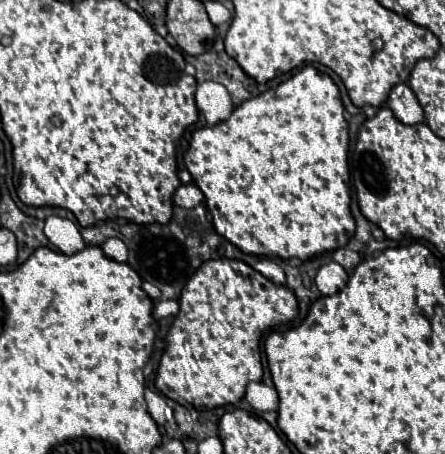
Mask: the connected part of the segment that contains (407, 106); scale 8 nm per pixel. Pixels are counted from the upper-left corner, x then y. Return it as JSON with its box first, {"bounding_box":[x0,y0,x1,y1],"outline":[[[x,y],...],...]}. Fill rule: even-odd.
{"bounding_box":[388,83,424,125],"outline":[[[398,83],[390,91],[388,107],[406,125],[416,125],[416,123],[424,121],[424,111],[422,111],[422,107],[420,107],[420,103],[408,83]]]}

